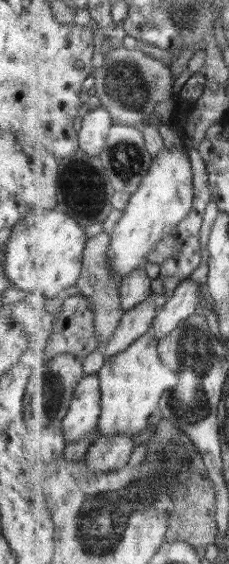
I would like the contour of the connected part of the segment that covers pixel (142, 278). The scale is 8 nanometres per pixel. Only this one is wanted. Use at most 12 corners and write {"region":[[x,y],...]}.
{"region":[[147,267],[124,279],[123,307],[131,311],[155,297]]}

